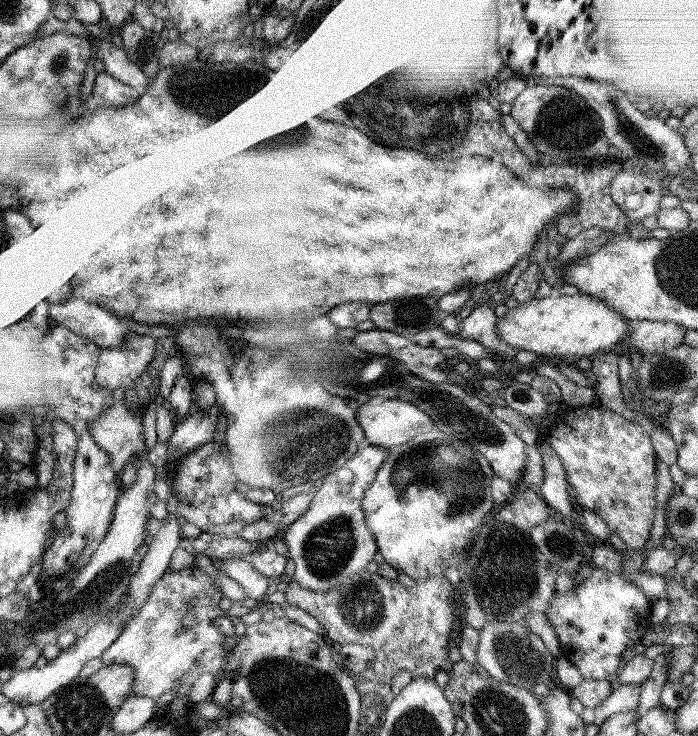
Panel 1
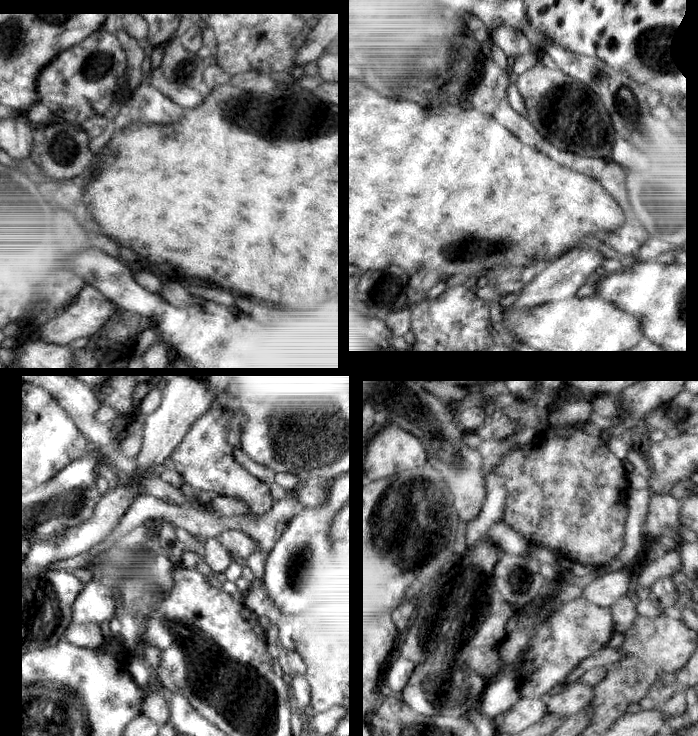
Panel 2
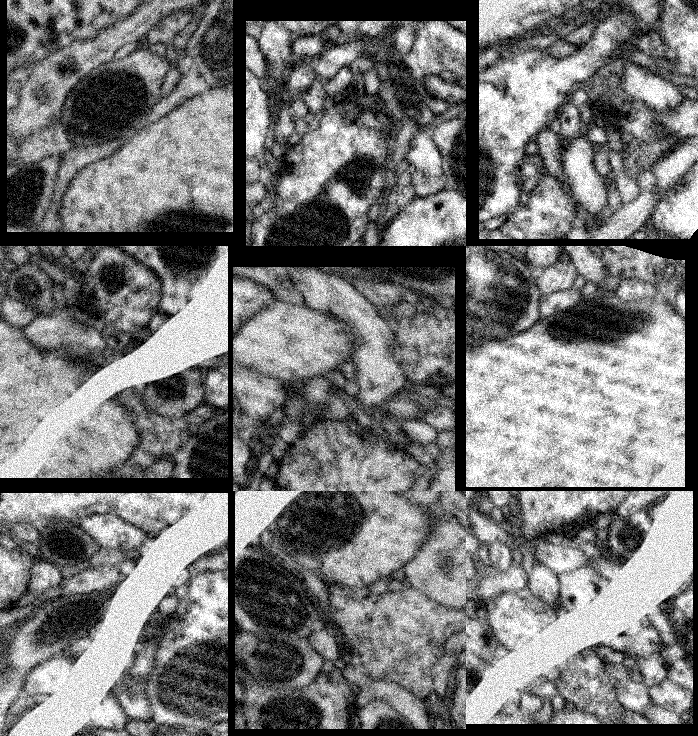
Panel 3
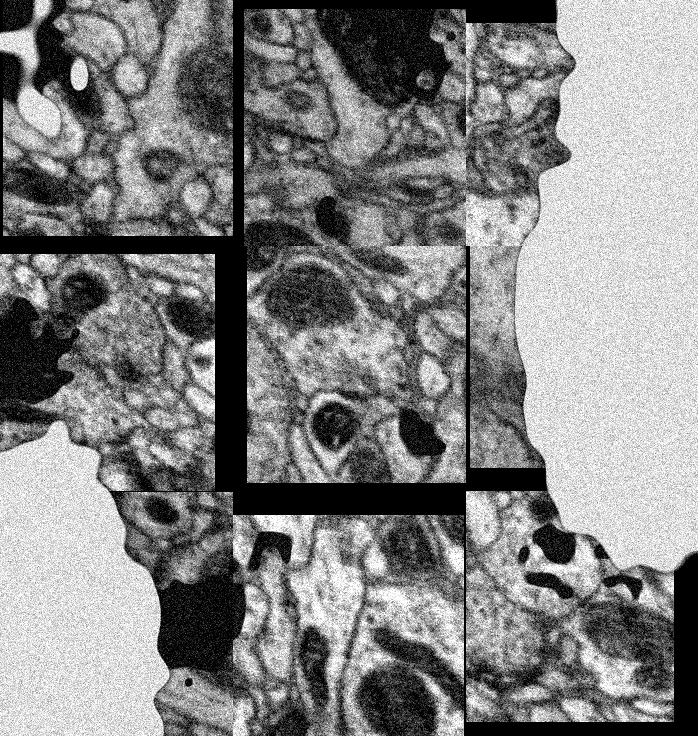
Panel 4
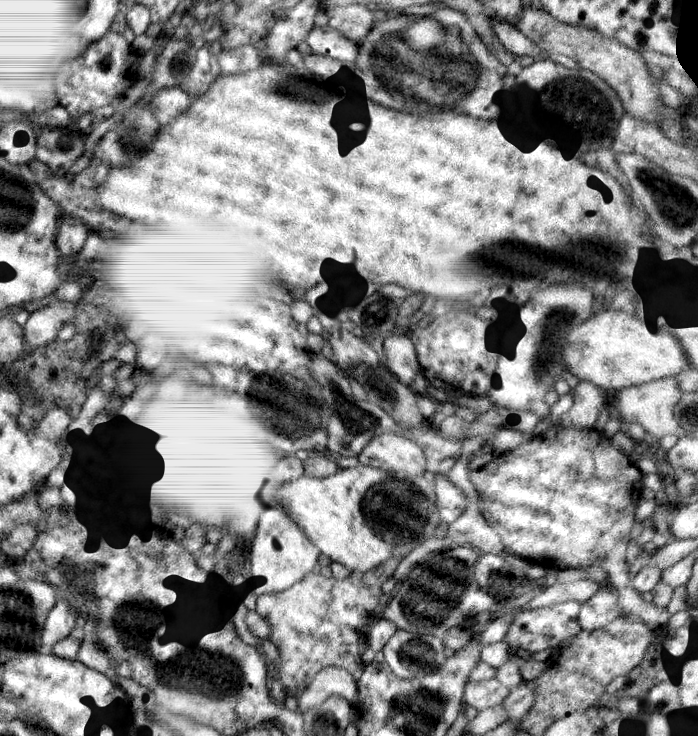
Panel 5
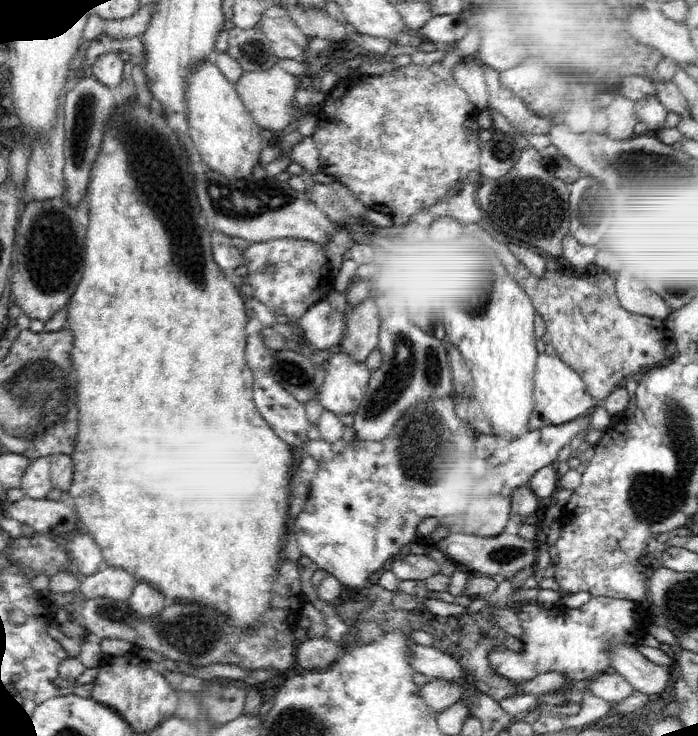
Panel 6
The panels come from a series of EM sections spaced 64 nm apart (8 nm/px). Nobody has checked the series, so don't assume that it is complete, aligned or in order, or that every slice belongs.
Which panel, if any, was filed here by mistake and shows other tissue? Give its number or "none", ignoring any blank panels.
4

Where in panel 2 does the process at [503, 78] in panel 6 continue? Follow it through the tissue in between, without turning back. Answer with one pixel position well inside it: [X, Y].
[578, 629]

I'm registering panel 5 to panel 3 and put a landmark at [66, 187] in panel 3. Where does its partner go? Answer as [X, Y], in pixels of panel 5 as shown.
[624, 196]

